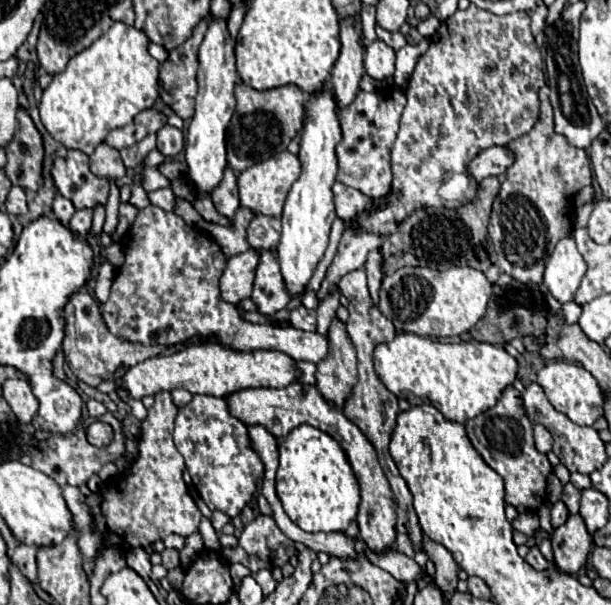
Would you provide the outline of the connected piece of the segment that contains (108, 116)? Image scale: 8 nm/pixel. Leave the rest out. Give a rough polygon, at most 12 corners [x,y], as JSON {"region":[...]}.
{"region":[[113,23],[43,91],[51,137],[91,155],[159,97],[141,29]]}

